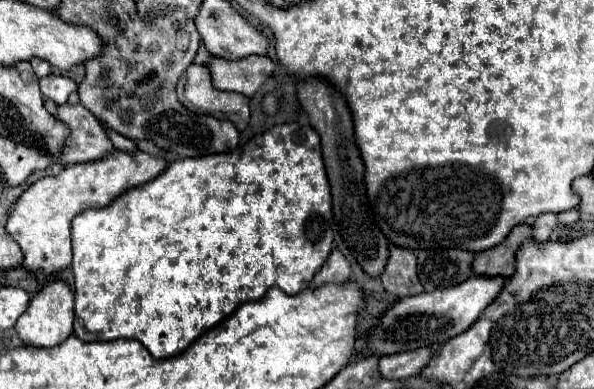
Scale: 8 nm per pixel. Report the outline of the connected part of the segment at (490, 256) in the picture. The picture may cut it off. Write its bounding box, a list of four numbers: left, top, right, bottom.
[473,224,533,276]

